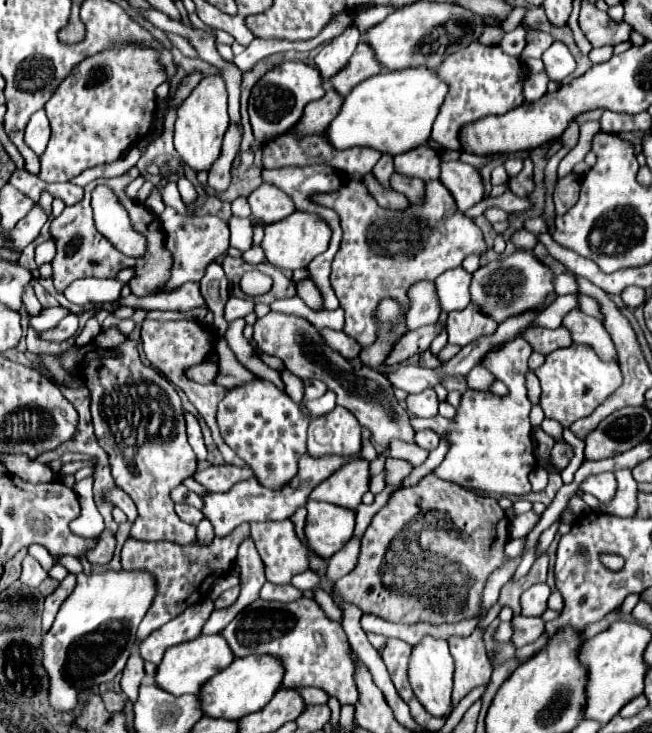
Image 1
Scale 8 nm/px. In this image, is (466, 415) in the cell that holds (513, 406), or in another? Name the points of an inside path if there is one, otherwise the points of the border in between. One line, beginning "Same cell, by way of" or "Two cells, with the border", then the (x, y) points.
Same cell, by way of (490, 417)

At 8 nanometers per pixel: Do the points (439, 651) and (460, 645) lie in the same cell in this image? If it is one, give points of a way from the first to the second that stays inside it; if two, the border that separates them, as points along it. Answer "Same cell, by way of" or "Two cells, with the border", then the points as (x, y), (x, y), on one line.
Two cells, with the border (447, 641), (448, 645), (450, 645), (451, 656), (455, 659), (456, 664), (454, 673), (454, 684), (452, 689), (453, 707)

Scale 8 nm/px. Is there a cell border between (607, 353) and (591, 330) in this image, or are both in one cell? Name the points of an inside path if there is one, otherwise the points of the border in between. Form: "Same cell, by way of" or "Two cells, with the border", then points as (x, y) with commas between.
Same cell, by way of (602, 342)

